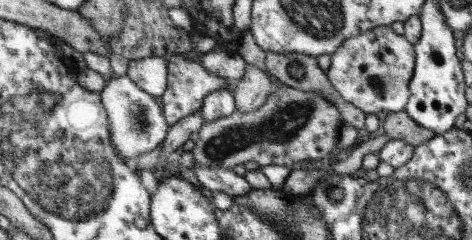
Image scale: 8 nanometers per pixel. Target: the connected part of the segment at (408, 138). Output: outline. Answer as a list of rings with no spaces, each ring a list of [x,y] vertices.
[[[404,110],[396,113],[381,115],[381,133],[387,135],[388,139],[400,139],[416,147],[428,139],[434,137],[434,132],[421,128],[410,119]]]

